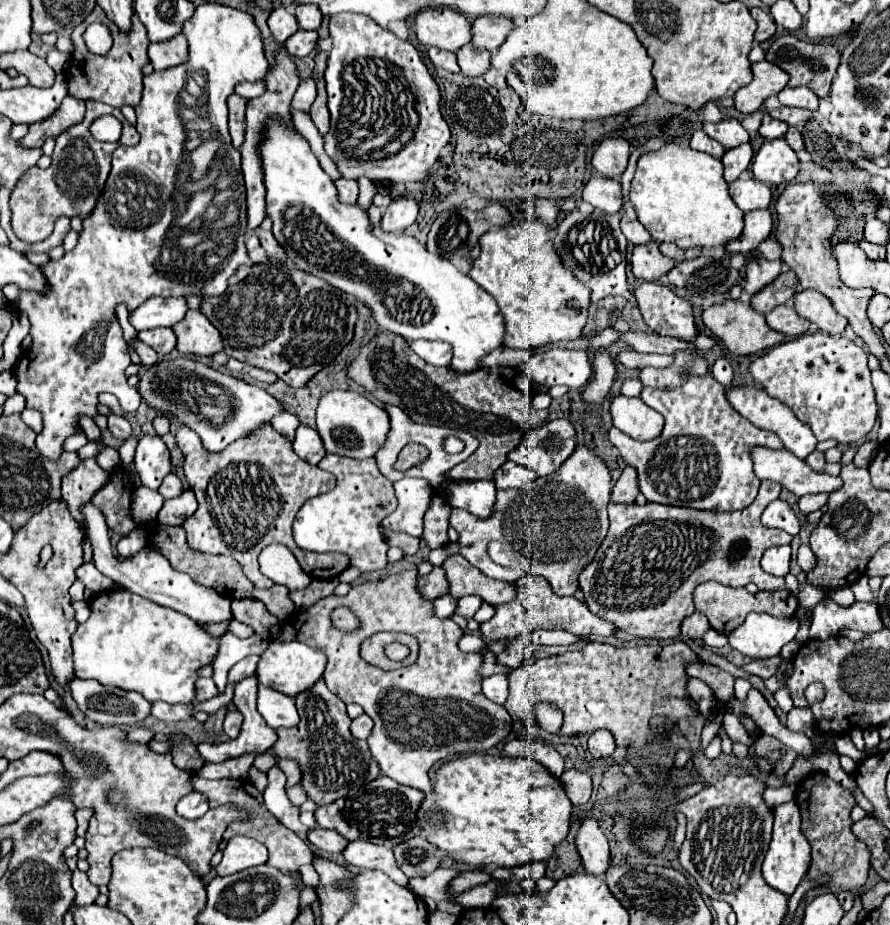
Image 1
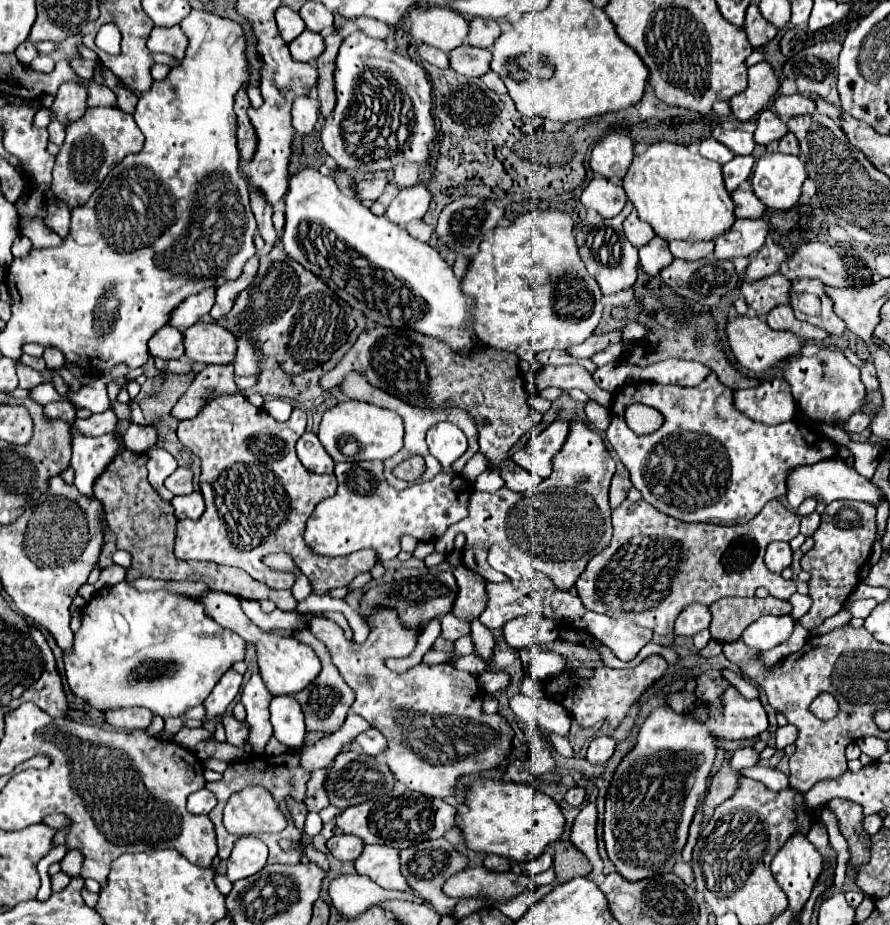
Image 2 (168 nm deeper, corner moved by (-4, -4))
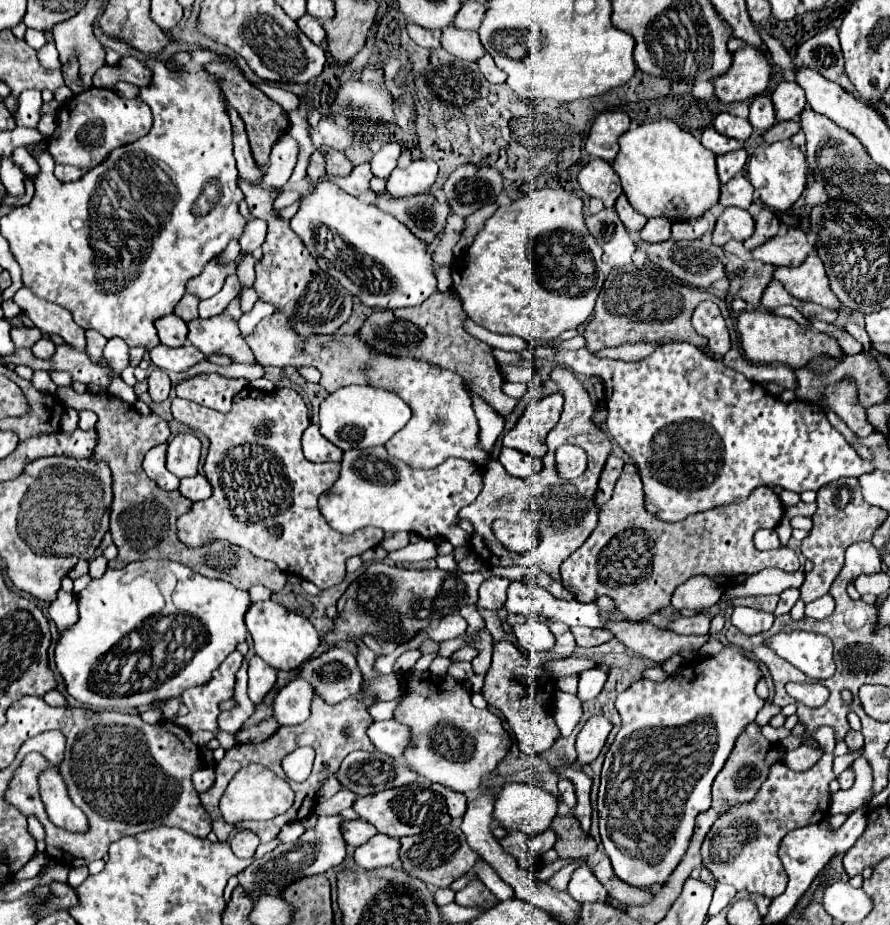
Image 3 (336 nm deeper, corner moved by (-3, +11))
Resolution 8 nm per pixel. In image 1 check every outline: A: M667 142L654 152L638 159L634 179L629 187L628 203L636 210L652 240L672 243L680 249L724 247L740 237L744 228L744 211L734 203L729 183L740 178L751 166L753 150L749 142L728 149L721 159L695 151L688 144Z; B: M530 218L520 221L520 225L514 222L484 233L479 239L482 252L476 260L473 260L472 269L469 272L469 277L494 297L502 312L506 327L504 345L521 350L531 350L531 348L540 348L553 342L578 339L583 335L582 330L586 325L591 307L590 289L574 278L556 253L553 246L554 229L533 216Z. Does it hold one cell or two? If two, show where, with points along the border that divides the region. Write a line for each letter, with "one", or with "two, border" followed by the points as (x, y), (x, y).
A: two, border (721, 159), (722, 175), (728, 184)
B: one

